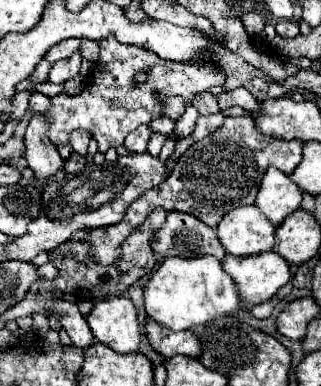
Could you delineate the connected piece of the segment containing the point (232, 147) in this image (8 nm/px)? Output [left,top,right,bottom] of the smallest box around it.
[86,118,302,264]

